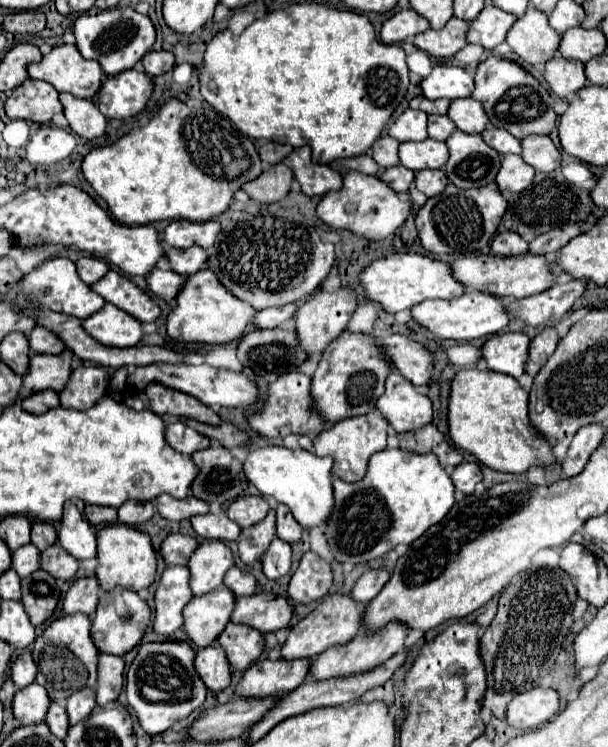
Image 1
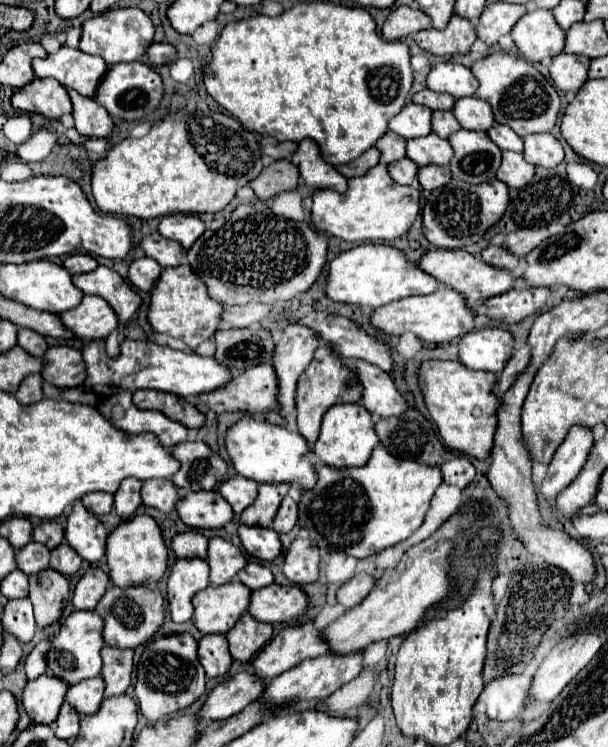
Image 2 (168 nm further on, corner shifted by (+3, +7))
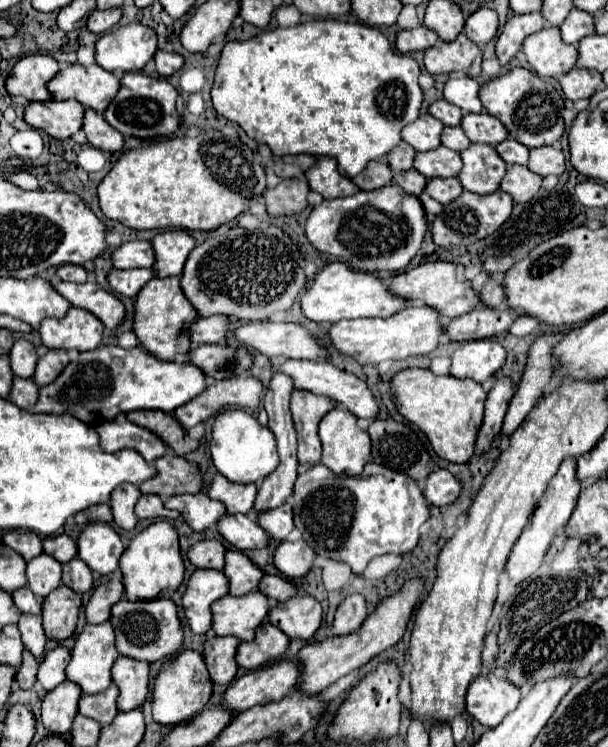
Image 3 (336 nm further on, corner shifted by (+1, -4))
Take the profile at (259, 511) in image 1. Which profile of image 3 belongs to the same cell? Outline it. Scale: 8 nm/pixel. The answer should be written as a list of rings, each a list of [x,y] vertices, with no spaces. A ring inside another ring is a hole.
[[[216,474],[208,486],[208,496],[226,504],[228,514],[248,514],[256,500],[256,484],[234,484]]]

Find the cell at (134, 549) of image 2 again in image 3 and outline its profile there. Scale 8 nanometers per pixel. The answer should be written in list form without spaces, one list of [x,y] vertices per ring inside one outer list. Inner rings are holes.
[[[164,520],[144,528],[132,538],[130,546],[126,546],[126,552],[120,556],[120,572],[124,574],[122,584],[128,600],[152,600],[166,592],[174,592],[184,580],[184,564],[176,530]]]

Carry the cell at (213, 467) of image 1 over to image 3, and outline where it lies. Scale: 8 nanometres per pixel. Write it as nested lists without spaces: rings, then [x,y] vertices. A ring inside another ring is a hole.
[[[172,452],[162,456],[160,460],[156,460],[156,470],[158,474],[154,478],[138,486],[140,492],[142,490],[164,490],[164,492],[156,492],[164,500],[176,494],[202,492],[202,474],[200,474],[198,464],[188,462],[182,456],[174,456]]]

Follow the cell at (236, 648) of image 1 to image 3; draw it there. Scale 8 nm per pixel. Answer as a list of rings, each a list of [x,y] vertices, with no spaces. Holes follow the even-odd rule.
[[[262,622],[254,640],[240,642],[236,652],[236,664],[242,670],[256,670],[262,664],[280,660],[288,650],[288,642],[288,636],[280,628],[272,626],[270,622]]]

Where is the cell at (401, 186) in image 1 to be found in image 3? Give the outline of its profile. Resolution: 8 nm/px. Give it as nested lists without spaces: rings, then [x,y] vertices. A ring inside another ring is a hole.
[[[410,168],[406,172],[396,172],[394,174],[394,184],[398,184],[406,194],[418,196],[426,186],[426,178],[418,170]]]

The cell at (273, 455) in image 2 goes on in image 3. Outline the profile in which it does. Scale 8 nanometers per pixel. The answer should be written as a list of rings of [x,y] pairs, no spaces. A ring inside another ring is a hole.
[[[228,410],[222,412],[212,428],[212,442],[210,442],[210,456],[214,466],[220,474],[236,484],[258,484],[274,468],[278,468],[278,450],[274,434],[260,426],[254,416],[244,410]]]

